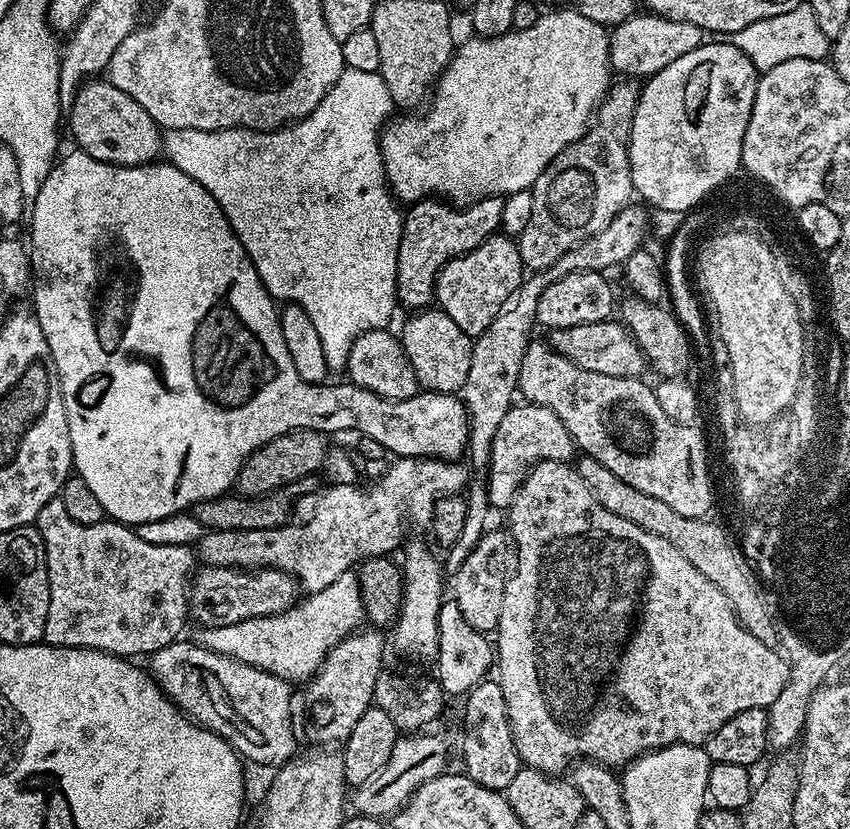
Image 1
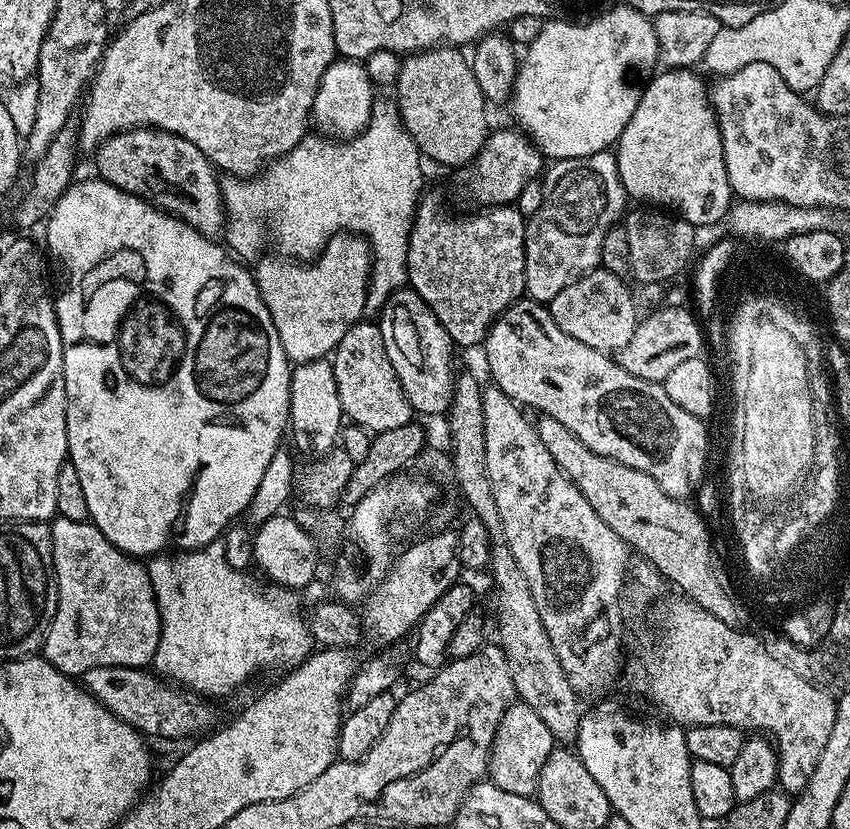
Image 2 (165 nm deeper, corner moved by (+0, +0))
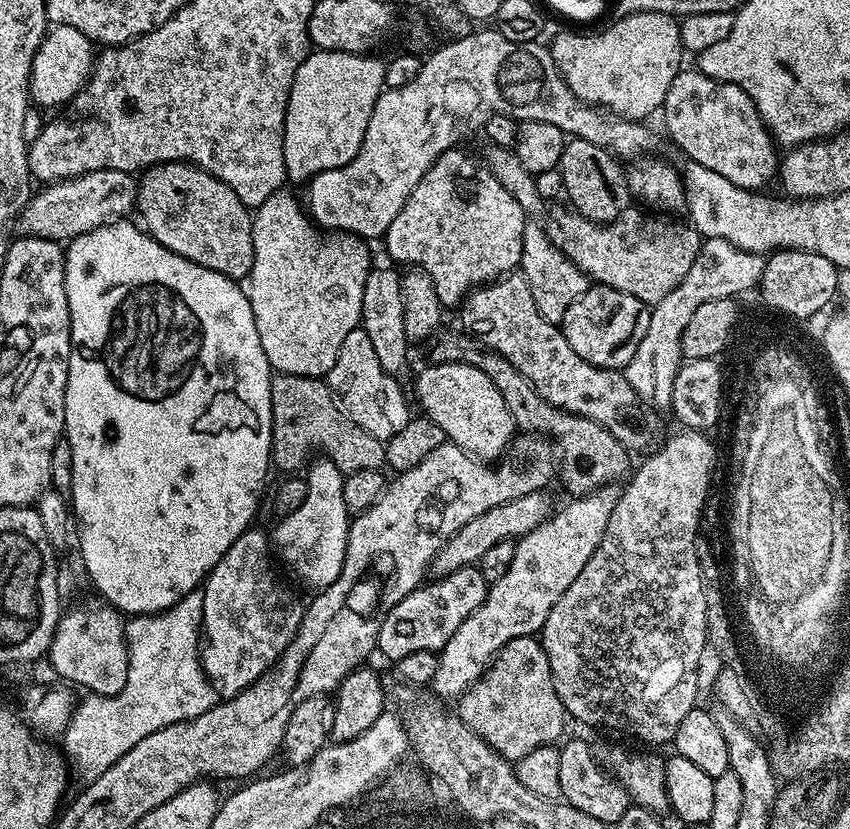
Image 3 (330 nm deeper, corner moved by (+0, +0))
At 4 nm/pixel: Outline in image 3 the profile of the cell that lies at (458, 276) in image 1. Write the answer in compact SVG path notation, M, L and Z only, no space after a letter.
M460 146L449 148L436 159L434 166L426 170L422 182L414 186L410 198L406 198L406 206L398 210L398 218L390 222L382 237L389 258L397 260L392 262L408 264L404 266L430 274L430 282L434 282L434 290L438 290L440 303L448 310L455 309L472 289L491 284L519 269L526 223L526 213L518 202L514 202L510 190L506 190L506 186L502 186L502 182L498 182L477 157L476 161L462 149Z

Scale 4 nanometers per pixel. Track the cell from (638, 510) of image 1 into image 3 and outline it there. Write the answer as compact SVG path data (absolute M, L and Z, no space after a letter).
M446 332L427 345L427 359L434 364L463 362L482 370L482 374L486 374L486 378L490 378L490 382L498 386L498 394L502 394L506 410L510 410L517 429L524 434L546 436L554 442L558 449L559 483L564 483L572 491L573 497L587 496L589 492L615 485L615 480L623 481L629 475L629 449L624 448L622 442L618 442L618 438L614 438L614 434L606 430L606 426L598 426L598 422L590 418L582 418L578 414L550 406L550 402L546 402L542 394L538 394L538 390L534 390L534 386L530 386L530 382L522 378L522 374L518 374L518 370L514 370L514 366L510 366L506 358L502 358L502 354L482 350L479 343L467 344L463 335L460 337Z

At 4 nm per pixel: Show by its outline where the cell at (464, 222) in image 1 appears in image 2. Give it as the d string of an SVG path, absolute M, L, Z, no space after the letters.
M500 128L489 131L488 141L469 164L459 169L458 175L468 180L468 192L480 206L508 206L522 194L526 182L537 179L545 171L546 158L523 131Z

